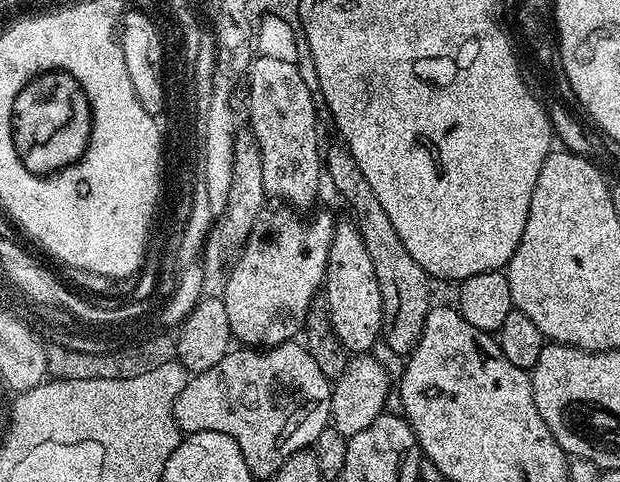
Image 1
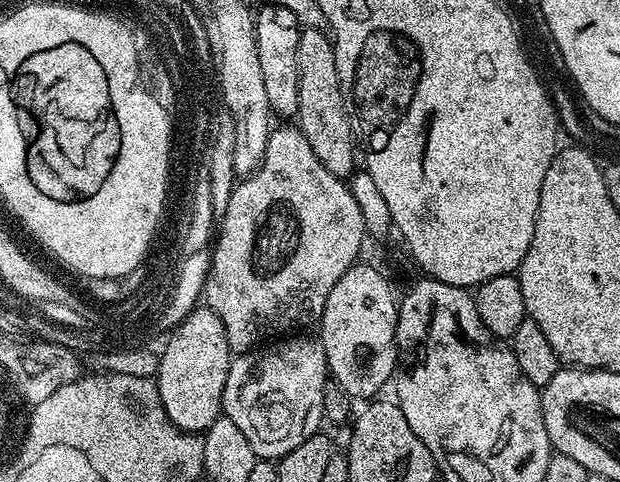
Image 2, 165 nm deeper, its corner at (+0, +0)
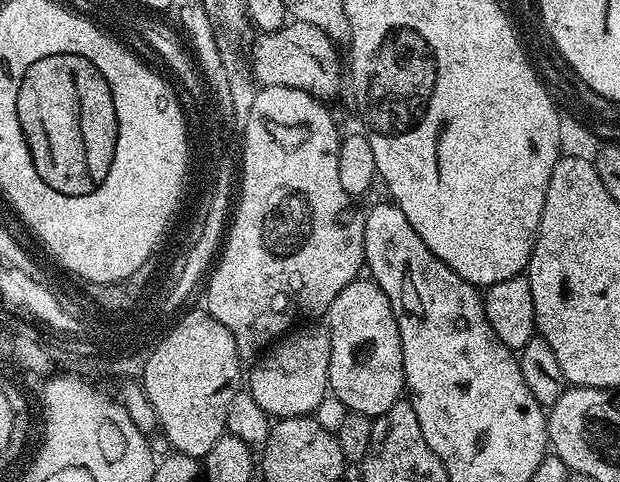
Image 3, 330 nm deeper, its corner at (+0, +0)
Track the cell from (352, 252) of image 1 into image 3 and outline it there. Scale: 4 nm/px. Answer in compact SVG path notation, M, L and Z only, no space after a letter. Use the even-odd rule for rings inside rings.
M371 278L352 280L334 298L326 313L326 331L330 338L330 362L328 363L328 387L331 395L336 395L347 411L359 412L361 416L375 418L381 416L390 406L405 395L404 363L402 362L402 337L392 313L386 294Z

